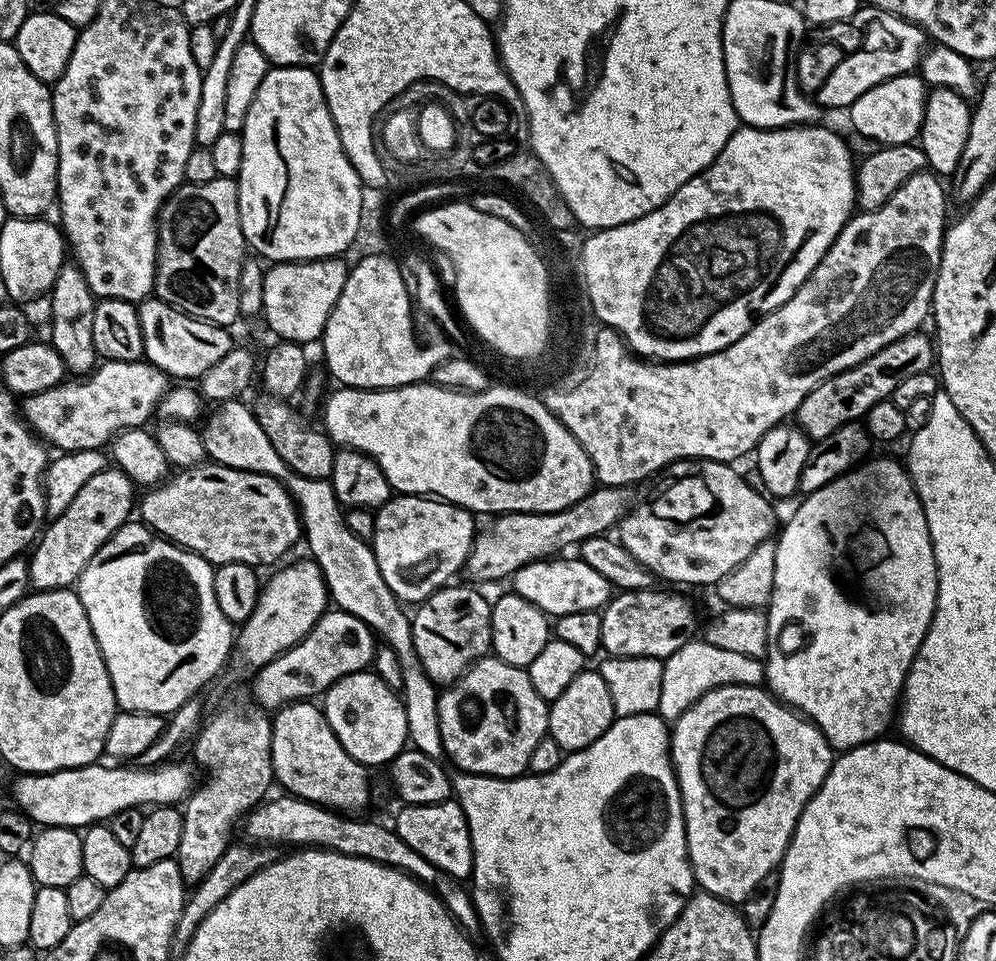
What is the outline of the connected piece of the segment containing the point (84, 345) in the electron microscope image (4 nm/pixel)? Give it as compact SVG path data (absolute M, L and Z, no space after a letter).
M75 263L61 266L50 291L52 298L52 337L50 343L64 359L65 369L72 374L88 374L97 367L98 357L94 350L94 310L97 297L90 290L82 270Z

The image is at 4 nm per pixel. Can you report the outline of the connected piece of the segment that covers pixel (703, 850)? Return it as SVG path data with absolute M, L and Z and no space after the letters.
M726 685L711 689L689 706L670 728L670 751L672 754L672 769L676 771L676 781L680 787L680 801L684 807L684 825L686 826L686 842L688 843L688 860L692 864L692 875L695 883L705 892L740 906L759 883L771 872L777 871L788 849L790 838L796 829L802 810L810 802L810 798L822 786L826 774L832 768L834 749L827 738L817 730L816 725L801 714L797 709L777 700L767 687L754 685Z

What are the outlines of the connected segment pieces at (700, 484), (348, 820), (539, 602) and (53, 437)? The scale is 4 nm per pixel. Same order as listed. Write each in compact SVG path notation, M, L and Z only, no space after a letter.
M677 460L670 468L673 480L666 481L664 488L658 489L649 500L644 500L641 504L640 501L633 503L628 513L624 515L623 520L620 521L618 525L618 539L621 546L626 550L630 550L630 554L634 554L634 558L638 558L638 562L642 562L642 566L646 566L652 572L653 577L660 579L661 576L662 579L669 580L672 583L669 585L708 584L708 586L715 586L726 574L730 574L730 570L734 570L742 562L746 562L746 557L754 550L754 546L758 546L767 540L772 540L778 528L776 512L772 509L773 501L764 492L754 490L751 483L747 479L742 480L739 474L732 468L735 467L723 460Z
M280 794L277 800L273 798L265 799L256 805L251 812L248 813L243 821L242 828L248 831L247 839L255 842L257 845L285 846L284 844L296 844L292 846L303 846L308 850L327 850L329 852L341 852L347 856L354 858L366 858L373 860L379 864L385 864L391 868L397 868L400 872L410 874L420 884L432 889L436 893L436 897L446 906L446 910L454 918L456 925L465 932L465 934L479 933L480 915L476 909L476 904L472 900L471 891L455 876L446 874L438 866L434 866L430 862L426 862L426 858L422 854L418 854L418 850L406 846L406 842L402 842L402 838L391 827L388 828L384 824L379 824L376 820L360 820L364 818L353 818L348 814L341 814L333 809L324 808L320 804L312 804L308 800L299 800L297 796L291 794Z
M545 558L522 566L510 577L511 591L526 598L526 602L534 602L534 606L538 606L552 618L574 614L578 610L595 612L603 609L614 595L614 589L608 580L585 560L560 559L564 558Z
M143 358L130 362L104 360L83 378L68 378L50 390L23 397L22 416L45 445L60 452L103 449L119 432L145 427L169 387L167 373Z

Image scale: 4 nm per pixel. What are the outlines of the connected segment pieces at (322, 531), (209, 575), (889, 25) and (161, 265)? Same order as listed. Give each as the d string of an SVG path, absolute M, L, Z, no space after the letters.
M243 399L225 400L213 407L216 409L213 410L208 425L203 425L202 428L207 459L222 466L273 476L288 489L300 513L303 539L306 544L308 540L308 548L312 551L309 552L311 559L315 560L322 570L331 603L344 612L353 612L355 616L362 618L362 622L366 622L398 656L402 670L402 703L411 747L430 758L440 760L444 756L444 747L438 719L438 688L426 674L414 650L409 613L403 612L401 601L383 580L372 544L354 534L347 526L345 513L340 501L336 499L331 480L302 478L291 472L286 462L278 458L278 450L274 450L274 442L270 442L263 423L256 418L255 411L249 405L247 408L244 403Z
M129 522L115 532L103 546L90 558L86 570L82 570L79 580L74 585L74 590L80 595L82 606L90 618L90 626L94 630L94 638L100 647L102 658L106 662L106 670L110 674L112 689L116 695L116 707L120 712L149 712L155 716L167 717L180 709L187 700L197 695L203 684L211 685L221 675L222 669L228 663L228 656L232 652L234 639L234 625L222 614L218 607L218 598L214 594L214 578L216 573L213 565L206 558L194 554L188 548L181 548L173 540L168 540L160 533L152 531L143 522Z
M861 6L852 15L851 23L860 28L868 28L864 32L864 45L844 54L838 66L830 71L829 77L814 94L814 100L824 110L829 108L851 108L854 101L862 98L866 90L878 86L895 76L907 76L917 71L920 58L926 51L926 33L909 20L890 14L886 10Z
M217 176L214 182L183 183L168 195L156 218L155 299L211 324L232 326L241 319L238 310L238 278L246 259L240 221L240 185L233 177Z

